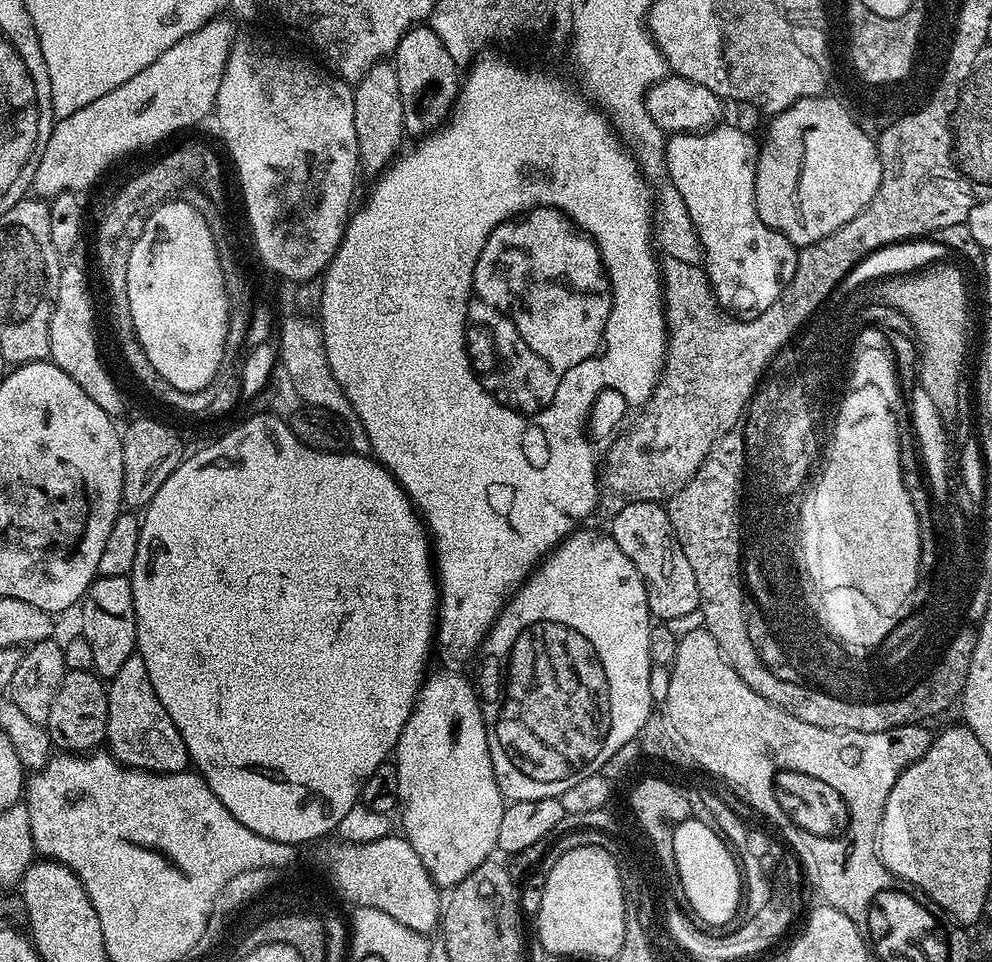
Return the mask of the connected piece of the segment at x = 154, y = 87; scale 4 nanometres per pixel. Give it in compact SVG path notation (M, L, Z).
M224 19L208 20L198 30L174 42L174 46L170 46L158 59L150 62L150 66L134 74L134 78L110 90L110 94L94 98L90 106L82 106L82 110L74 110L74 114L59 117L53 123L52 132L48 135L48 141L42 150L38 170L30 185L31 191L37 197L51 198L63 192L76 192L81 190L80 188L88 188L92 180L98 179L115 160L122 159L127 152L148 148L151 144L182 131L183 128L194 127L199 120L204 120L207 116L209 119L216 106L223 71L234 41L232 24Z

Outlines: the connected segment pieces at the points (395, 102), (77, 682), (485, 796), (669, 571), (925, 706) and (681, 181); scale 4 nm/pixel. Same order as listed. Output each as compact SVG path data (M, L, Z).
M392 62L376 64L359 80L352 92L354 100L354 127L357 130L359 167L366 173L383 173L397 155L396 147L405 138L403 98L398 88L398 74Z
M65 671L62 686L54 694L50 718L46 725L53 749L64 754L88 754L105 743L108 734L108 690L95 671Z
M444 668L441 672L436 672L427 677L420 686L420 695L416 697L416 705L412 707L410 718L406 722L406 726L402 730L402 734L398 738L394 749L394 763L398 770L398 794L400 802L398 805L398 817L404 823L402 829L403 835L410 842L410 846L414 848L414 854L418 854L418 858L422 858L422 866L426 866L426 870L430 874L430 878L434 883L444 890L451 890L457 884L461 884L474 870L478 870L478 866L489 863L491 852L497 851L496 843L498 842L498 826L502 823L502 814L506 807L504 795L500 793L500 787L496 781L494 774L494 766L490 762L490 750L488 749L488 735L486 734L486 726L484 725L484 715L480 709L480 697L474 687L473 681L468 680L460 672L455 672L452 668Z
M633 500L623 505L612 520L610 534L614 542L634 562L638 574L648 591L648 608L660 622L673 622L694 613L700 607L700 591L678 538L675 536L672 518L667 507L656 500Z
M960 630L955 634L957 636L944 648L947 661L941 664L939 671L934 672L931 681L923 686L916 684L907 695L896 699L874 702L840 700L807 684L782 681L775 676L773 670L762 666L753 658L747 661L745 668L736 673L738 678L746 682L746 686L750 686L750 690L754 690L754 694L762 694L766 702L778 706L778 710L786 710L786 714L798 718L798 722L810 722L810 726L822 726L822 730L832 732L882 734L882 730L894 730L898 726L924 724L931 716L936 716L939 712L946 711L951 704L957 703L954 693L957 690L962 691L966 683L967 667L970 666L971 654L974 651L976 633Z
M721 122L707 132L677 132L669 135L664 146L668 179L678 194L682 194L682 202L686 202L686 210L690 210L690 218L704 247L702 264L708 273L712 293L720 305L733 314L764 312L792 281L796 269L797 245L791 244L778 230L766 226L766 222L758 218L754 182L759 157L760 148L755 138L727 122Z

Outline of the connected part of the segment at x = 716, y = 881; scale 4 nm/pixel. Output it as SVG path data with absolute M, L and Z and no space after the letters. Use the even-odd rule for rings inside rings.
M689 818L674 830L674 858L675 875L680 878L680 888L692 907L691 915L704 926L730 923L736 916L736 907L740 908L742 904L742 877L741 865L723 836L702 818Z

